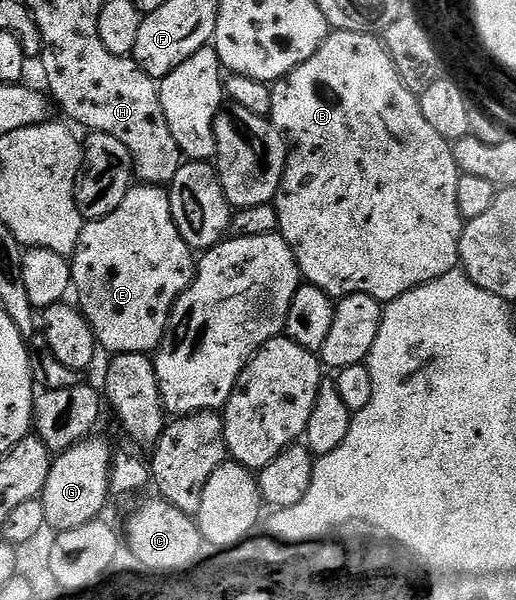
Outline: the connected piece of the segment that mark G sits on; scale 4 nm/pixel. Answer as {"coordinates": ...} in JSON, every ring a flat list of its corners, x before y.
{"coordinates":[[91,436,85,442,77,442,72,448,61,451,51,461,48,480,41,492,46,525,56,532,80,528,95,521,106,506,106,497,111,497,109,450,98,436]]}

